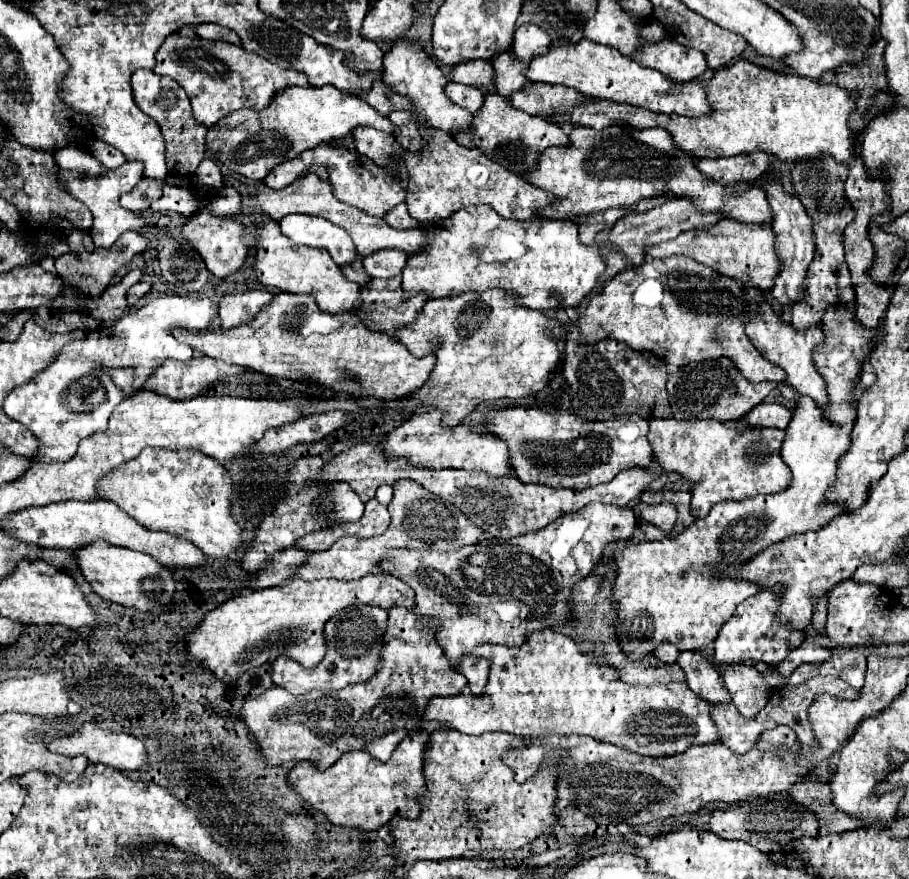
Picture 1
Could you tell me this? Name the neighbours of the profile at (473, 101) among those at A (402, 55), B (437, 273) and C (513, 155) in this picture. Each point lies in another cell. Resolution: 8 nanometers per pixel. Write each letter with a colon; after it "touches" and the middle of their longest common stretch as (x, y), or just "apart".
A: touches (455, 103)
B: apart
C: touches (481, 106)

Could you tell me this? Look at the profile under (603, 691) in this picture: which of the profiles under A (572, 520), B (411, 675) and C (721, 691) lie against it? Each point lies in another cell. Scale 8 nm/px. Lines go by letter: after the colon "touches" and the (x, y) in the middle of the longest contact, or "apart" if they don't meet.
A: touches (490, 661)
B: touches (442, 697)
C: touches (696, 693)

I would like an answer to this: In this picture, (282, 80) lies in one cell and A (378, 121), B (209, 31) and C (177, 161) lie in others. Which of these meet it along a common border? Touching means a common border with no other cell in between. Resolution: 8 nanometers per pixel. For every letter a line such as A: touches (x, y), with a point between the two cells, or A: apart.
A: touches (260, 109)
B: touches (217, 40)
C: touches (185, 93)

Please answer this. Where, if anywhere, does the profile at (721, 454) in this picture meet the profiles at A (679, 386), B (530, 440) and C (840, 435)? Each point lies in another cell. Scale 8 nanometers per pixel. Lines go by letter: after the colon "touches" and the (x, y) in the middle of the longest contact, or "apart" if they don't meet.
A: touches (700, 418)
B: touches (650, 440)
C: touches (759, 494)

